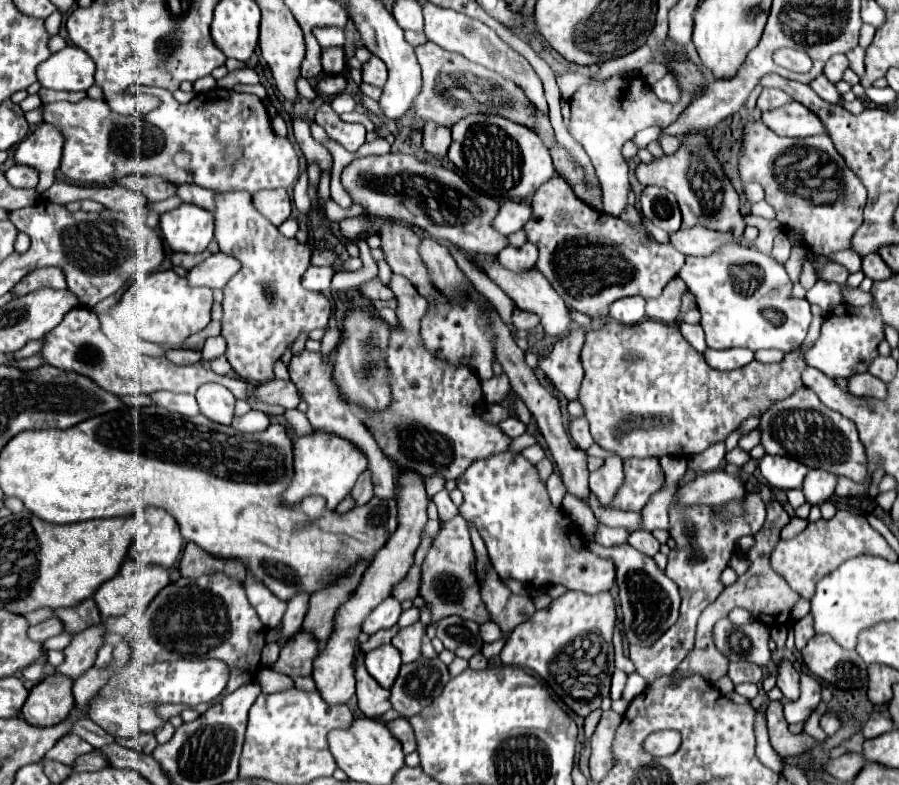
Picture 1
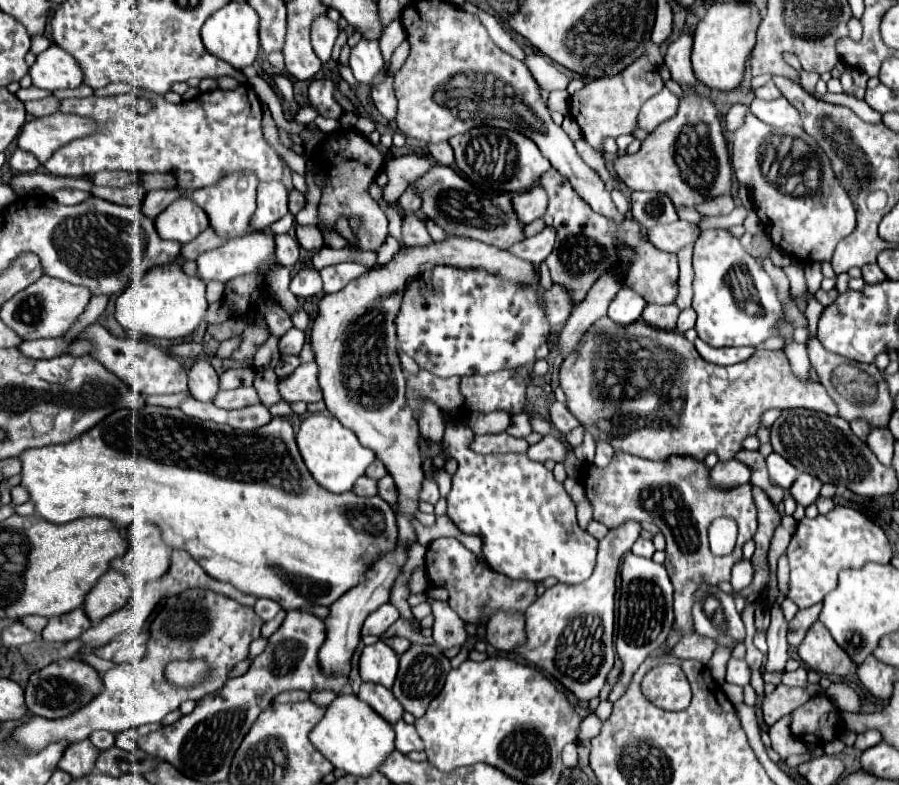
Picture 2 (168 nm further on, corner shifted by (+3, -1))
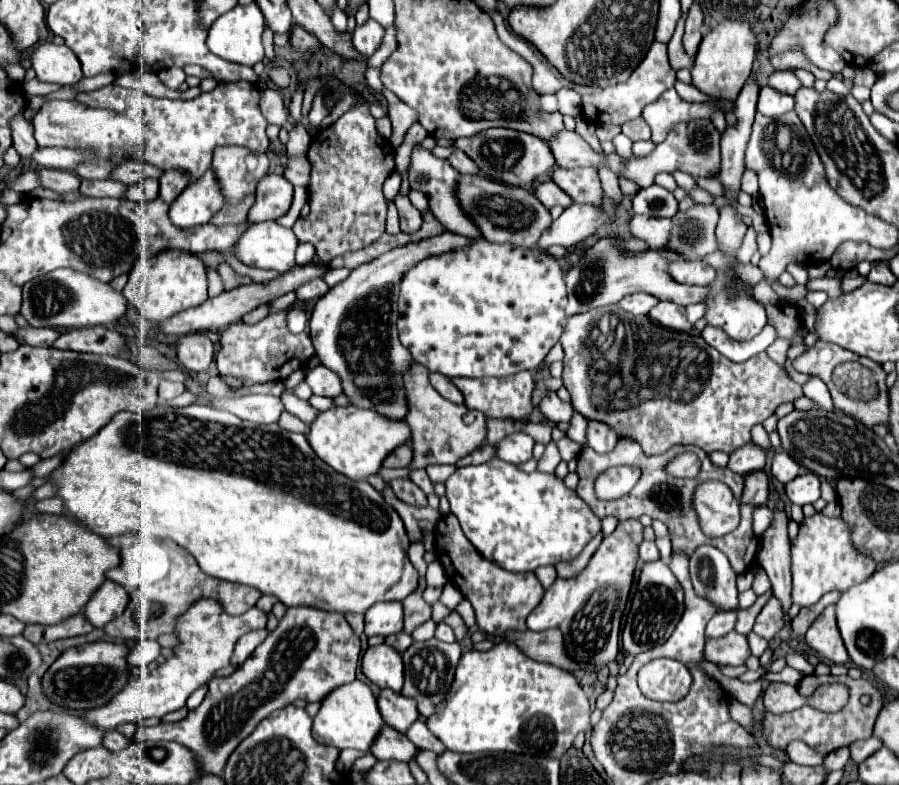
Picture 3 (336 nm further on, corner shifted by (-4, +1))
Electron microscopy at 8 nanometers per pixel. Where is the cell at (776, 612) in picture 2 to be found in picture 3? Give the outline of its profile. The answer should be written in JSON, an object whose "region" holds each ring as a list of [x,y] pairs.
{"region":[[[784,509],[772,511],[772,523],[760,537],[760,549],[758,549],[758,563],[766,571],[774,595],[780,599],[784,611],[790,609],[790,589],[792,589],[792,577],[790,577],[790,539],[786,531],[788,517]]]}

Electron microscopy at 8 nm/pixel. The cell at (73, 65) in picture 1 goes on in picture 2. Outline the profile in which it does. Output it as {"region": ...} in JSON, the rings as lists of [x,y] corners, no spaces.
{"region":[[[51,43],[49,49],[37,55],[33,67],[29,69],[29,75],[35,87],[49,91],[71,89],[83,83],[81,65],[73,59],[73,55],[69,55],[55,43]]]}

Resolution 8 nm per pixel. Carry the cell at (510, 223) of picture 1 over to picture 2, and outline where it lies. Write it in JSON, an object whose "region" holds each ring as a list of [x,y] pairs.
{"region":[[[533,187],[531,191],[513,195],[513,209],[517,213],[517,219],[521,219],[521,223],[525,225],[543,217],[547,209],[545,191],[541,191],[541,187]]]}

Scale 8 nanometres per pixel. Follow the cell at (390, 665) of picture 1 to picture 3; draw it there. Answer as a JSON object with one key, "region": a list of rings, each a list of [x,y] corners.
{"region":[[[384,643],[368,647],[362,659],[362,673],[380,689],[392,689],[394,693],[400,693],[404,683],[402,657],[396,649]]]}

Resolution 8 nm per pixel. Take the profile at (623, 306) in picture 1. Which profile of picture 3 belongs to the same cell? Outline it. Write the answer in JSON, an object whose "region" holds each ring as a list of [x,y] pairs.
{"region":[[[632,293],[632,295],[624,297],[618,305],[620,305],[624,311],[632,313],[632,315],[648,315],[648,311],[650,311],[658,301],[660,301],[658,297],[652,297],[652,295],[648,295],[648,293]]]}

